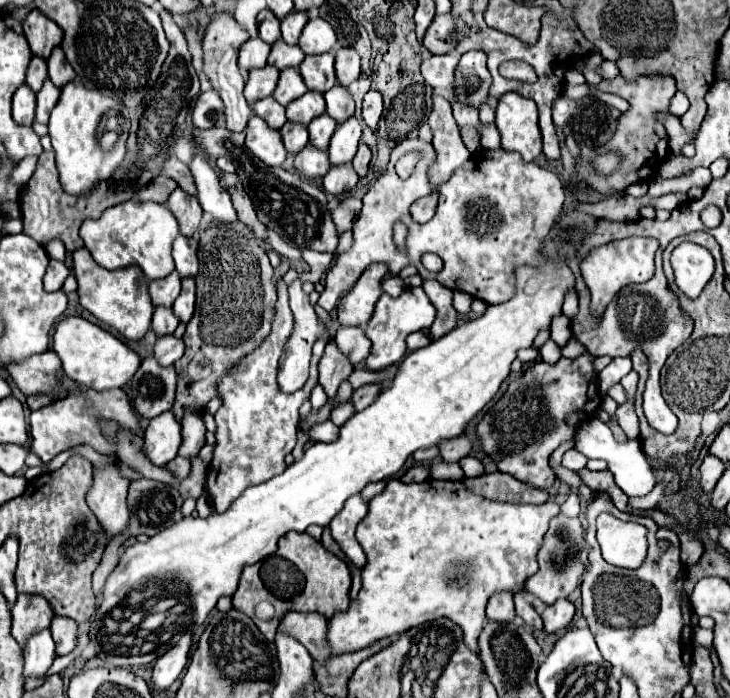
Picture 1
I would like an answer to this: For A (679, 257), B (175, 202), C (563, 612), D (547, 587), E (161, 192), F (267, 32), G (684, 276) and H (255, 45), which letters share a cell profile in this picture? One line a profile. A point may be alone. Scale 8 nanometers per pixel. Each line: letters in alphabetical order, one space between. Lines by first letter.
A G
B
C
D
E
F
H

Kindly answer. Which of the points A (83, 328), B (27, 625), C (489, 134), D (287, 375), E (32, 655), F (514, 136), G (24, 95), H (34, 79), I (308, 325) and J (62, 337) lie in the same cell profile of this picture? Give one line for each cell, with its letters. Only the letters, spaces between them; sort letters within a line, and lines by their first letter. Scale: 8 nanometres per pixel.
A J
B
C
D I
E
F
G
H

